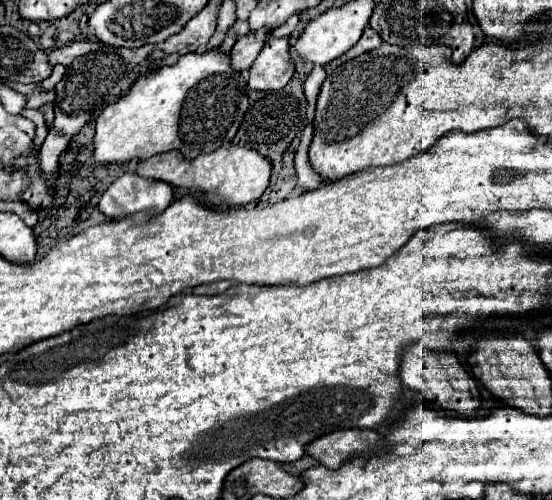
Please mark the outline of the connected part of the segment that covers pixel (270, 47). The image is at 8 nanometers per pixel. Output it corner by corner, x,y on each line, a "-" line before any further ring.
269,36
257,60
249,68
253,90
281,90
295,74
295,60
289,54
289,38

